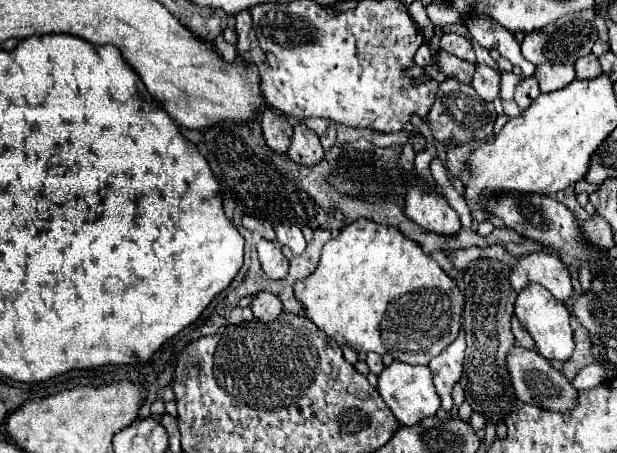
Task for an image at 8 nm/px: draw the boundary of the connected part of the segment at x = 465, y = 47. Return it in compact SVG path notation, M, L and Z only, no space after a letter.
M445 33L441 37L441 51L449 53L449 55L455 55L459 59L465 59L465 61L473 61L475 63L475 53L473 53L473 47L471 47L471 41L461 37L461 35L455 35L455 33Z

